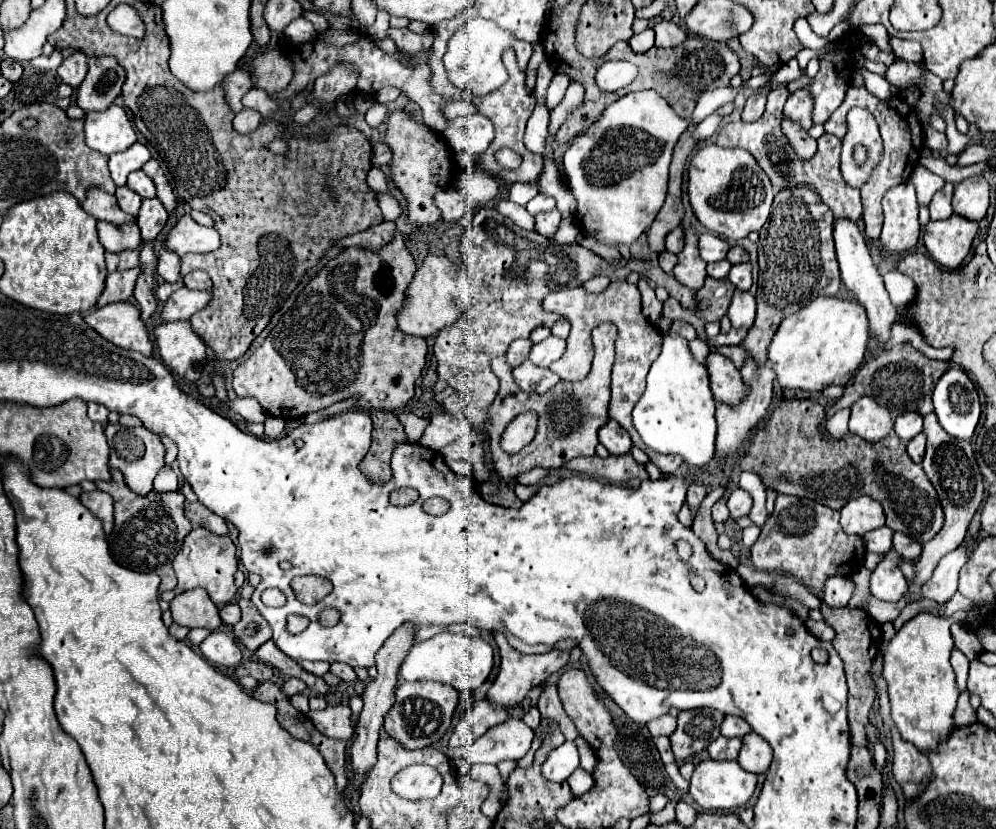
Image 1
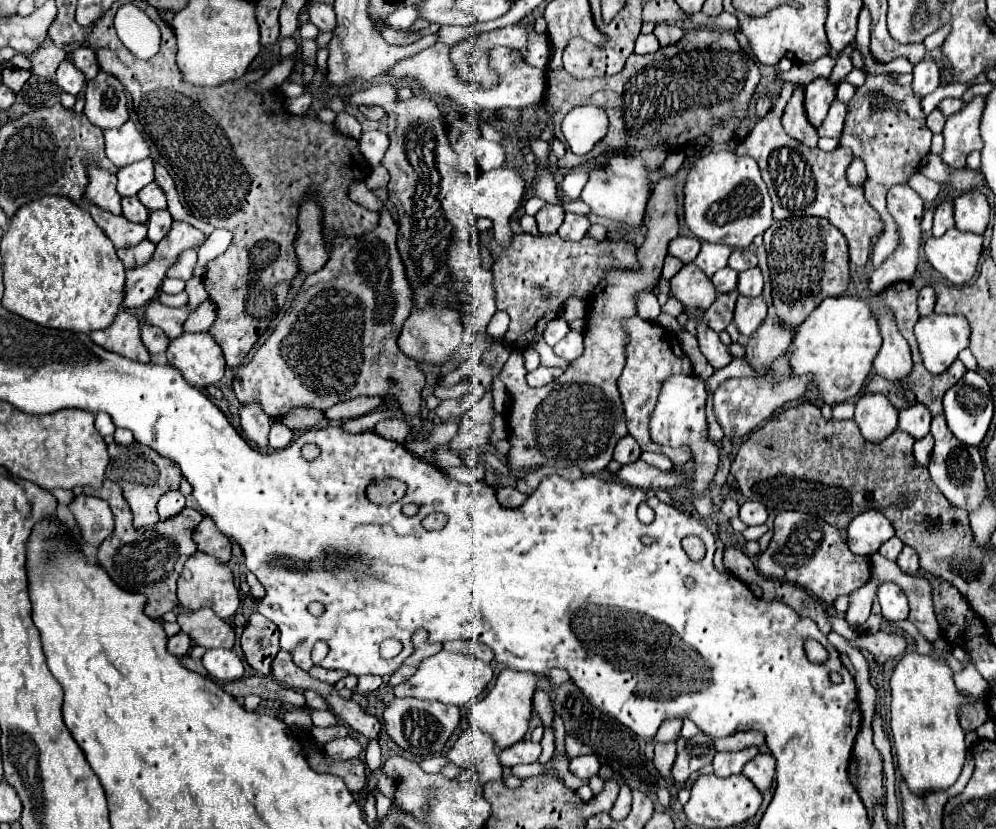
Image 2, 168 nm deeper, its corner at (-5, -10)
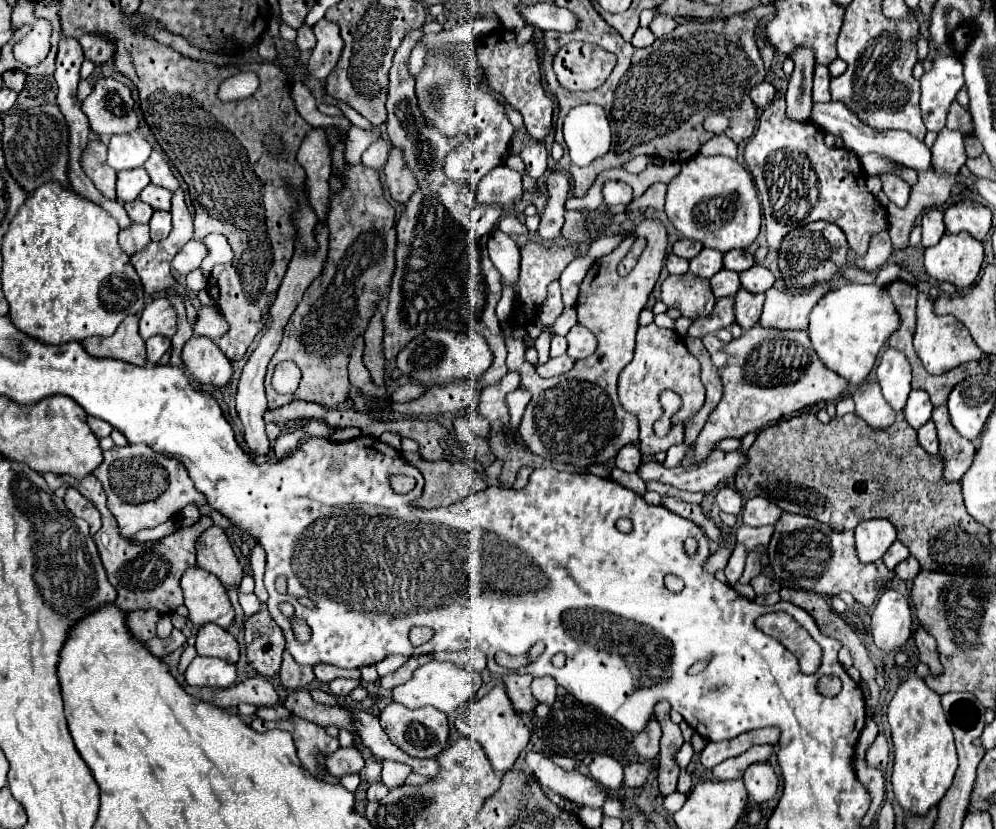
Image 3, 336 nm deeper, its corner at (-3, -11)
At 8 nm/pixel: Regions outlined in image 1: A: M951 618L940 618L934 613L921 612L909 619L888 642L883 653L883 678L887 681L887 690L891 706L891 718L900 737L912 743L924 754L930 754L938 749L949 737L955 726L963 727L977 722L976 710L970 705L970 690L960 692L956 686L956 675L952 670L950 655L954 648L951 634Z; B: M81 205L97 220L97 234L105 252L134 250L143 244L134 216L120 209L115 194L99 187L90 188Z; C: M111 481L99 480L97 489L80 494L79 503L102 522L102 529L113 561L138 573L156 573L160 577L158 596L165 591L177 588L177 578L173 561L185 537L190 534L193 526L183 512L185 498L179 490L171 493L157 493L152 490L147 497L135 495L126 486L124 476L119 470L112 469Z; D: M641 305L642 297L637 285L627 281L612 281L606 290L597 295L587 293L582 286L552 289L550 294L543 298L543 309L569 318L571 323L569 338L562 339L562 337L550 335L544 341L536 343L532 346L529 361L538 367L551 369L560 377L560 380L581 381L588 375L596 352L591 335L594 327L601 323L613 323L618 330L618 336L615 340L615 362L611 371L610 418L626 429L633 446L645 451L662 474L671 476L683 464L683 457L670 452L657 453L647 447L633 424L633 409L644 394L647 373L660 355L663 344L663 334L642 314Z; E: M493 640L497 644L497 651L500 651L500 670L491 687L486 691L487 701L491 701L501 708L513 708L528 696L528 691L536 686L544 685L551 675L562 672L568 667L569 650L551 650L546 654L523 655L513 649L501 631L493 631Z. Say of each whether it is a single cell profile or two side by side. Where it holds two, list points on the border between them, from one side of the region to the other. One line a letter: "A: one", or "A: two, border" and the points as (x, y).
A: two, border (960, 692), (952, 713), (955, 725)
B: two, border (97, 220), (102, 219), (117, 224), (134, 222)
C: two, border (97, 489), (106, 492), (113, 501), (113, 525), (111, 533), (106, 537)
D: two, border (568, 339), (563, 354), (554, 360), (549, 367)
E: one

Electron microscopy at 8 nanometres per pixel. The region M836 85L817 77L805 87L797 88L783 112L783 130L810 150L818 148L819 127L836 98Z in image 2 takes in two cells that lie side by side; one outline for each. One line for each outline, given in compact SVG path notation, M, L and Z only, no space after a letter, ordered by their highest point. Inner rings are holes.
M817 77L804 90L804 114L814 129L819 129L836 98L836 85L825 77Z
M797 88L789 98L782 118L783 130L796 140L799 144L806 146L810 150L818 148L818 131L808 123L804 114L804 90Z

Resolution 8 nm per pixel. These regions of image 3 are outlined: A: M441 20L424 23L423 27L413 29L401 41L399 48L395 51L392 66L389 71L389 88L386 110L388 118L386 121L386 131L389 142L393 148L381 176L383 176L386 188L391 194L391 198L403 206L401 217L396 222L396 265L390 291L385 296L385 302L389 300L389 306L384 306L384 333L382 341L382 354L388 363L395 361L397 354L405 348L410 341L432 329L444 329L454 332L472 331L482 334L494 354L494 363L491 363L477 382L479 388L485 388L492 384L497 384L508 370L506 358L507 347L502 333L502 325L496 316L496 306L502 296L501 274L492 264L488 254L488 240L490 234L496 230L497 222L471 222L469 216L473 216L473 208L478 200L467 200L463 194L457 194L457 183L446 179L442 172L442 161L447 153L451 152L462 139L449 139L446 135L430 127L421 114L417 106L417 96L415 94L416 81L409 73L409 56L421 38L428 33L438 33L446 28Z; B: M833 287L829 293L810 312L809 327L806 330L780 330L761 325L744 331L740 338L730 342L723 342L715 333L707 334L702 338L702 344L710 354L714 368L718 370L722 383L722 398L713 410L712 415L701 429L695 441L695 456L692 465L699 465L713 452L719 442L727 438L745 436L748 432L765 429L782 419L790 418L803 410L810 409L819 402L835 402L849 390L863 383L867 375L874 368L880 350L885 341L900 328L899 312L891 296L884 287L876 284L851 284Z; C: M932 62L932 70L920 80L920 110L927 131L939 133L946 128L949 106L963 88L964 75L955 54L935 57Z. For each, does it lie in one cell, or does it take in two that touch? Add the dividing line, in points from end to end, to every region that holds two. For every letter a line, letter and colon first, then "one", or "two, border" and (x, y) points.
A: two, border (393, 147), (403, 153), (417, 182), (417, 189), (403, 206)
B: two, border (808, 329), (807, 333), (812, 348), (820, 361), (843, 376), (851, 388)
C: one

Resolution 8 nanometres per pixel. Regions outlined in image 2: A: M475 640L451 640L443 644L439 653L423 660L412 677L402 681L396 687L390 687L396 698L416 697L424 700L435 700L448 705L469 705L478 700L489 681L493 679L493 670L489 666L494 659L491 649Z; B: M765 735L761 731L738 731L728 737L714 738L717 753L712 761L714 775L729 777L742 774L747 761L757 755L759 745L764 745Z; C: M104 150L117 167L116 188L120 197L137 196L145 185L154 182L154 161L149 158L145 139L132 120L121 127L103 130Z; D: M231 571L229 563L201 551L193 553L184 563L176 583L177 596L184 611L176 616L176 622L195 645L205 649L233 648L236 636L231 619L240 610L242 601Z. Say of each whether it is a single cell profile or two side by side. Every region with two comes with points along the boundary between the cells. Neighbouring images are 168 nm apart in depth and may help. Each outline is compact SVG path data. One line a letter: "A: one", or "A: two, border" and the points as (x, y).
A: two, border (442, 649), (445, 648), (476, 656), (488, 664)
B: two, border (757, 747), (752, 745), (739, 750), (717, 752)
C: two, border (148, 158), (136, 160), (118, 168)
D: two, border (184, 610), (195, 610), (202, 606), (207, 606), (219, 617), (230, 621)

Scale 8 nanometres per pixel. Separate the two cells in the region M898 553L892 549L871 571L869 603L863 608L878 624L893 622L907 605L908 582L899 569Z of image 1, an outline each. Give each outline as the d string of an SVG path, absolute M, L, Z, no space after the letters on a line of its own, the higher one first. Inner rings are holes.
M892 549L885 554L883 560L871 571L870 592L882 602L896 603L907 593L908 582L899 569L898 553Z
M871 596L869 598L869 603L867 603L863 610L868 613L872 621L878 622L878 624L885 624L887 621L895 621L896 617L898 617L907 603L907 598L905 597L896 603L887 603Z

